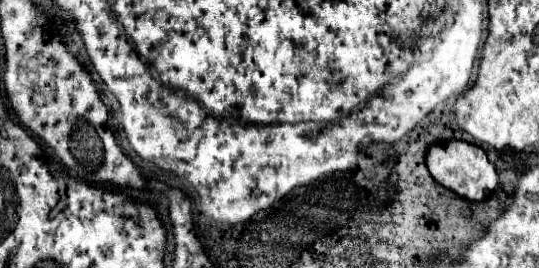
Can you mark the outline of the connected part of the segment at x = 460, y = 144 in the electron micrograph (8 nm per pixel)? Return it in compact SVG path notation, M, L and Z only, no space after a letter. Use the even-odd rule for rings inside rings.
M450 140L446 144L432 144L426 150L426 166L436 182L440 182L442 186L446 186L446 188L454 190L456 194L460 194L468 200L474 200L474 202L484 200L486 194L498 186L496 168L494 168L494 164L490 164L486 152L480 146L468 144L464 140Z

